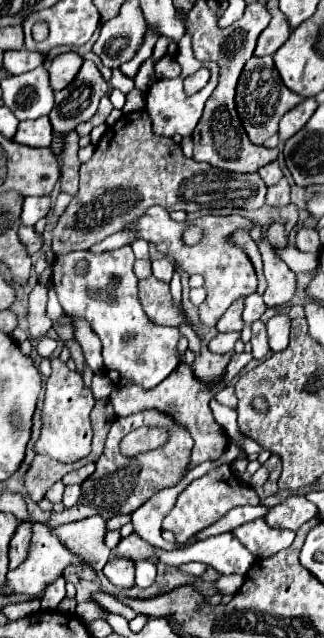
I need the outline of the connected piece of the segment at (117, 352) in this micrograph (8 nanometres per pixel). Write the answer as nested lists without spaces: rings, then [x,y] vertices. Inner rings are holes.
[[[130,245],[116,251],[92,253],[92,251],[72,251],[54,261],[52,283],[56,287],[58,301],[66,315],[86,319],[92,331],[102,339],[102,357],[106,375],[116,387],[140,385],[142,389],[152,389],[162,383],[180,363],[176,355],[176,343],[180,331],[176,327],[164,327],[146,317],[140,299],[138,299],[138,277],[134,275],[134,253]],[[86,259],[88,273],[76,275],[74,265]],[[112,277],[118,277],[120,283],[114,287]],[[112,287],[112,299],[94,299],[94,291],[106,293]]]

